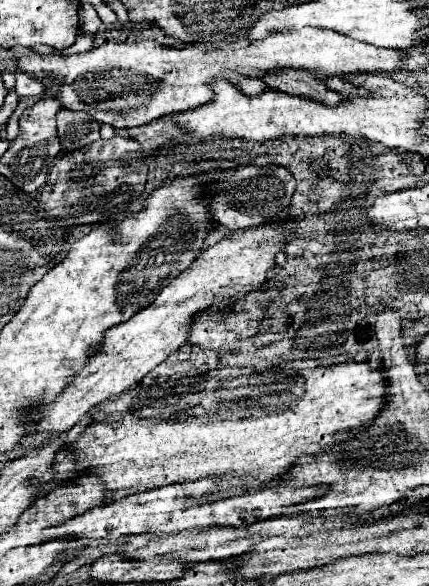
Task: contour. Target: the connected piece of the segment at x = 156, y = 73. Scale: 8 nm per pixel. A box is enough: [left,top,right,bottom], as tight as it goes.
[17,27,407,129]

